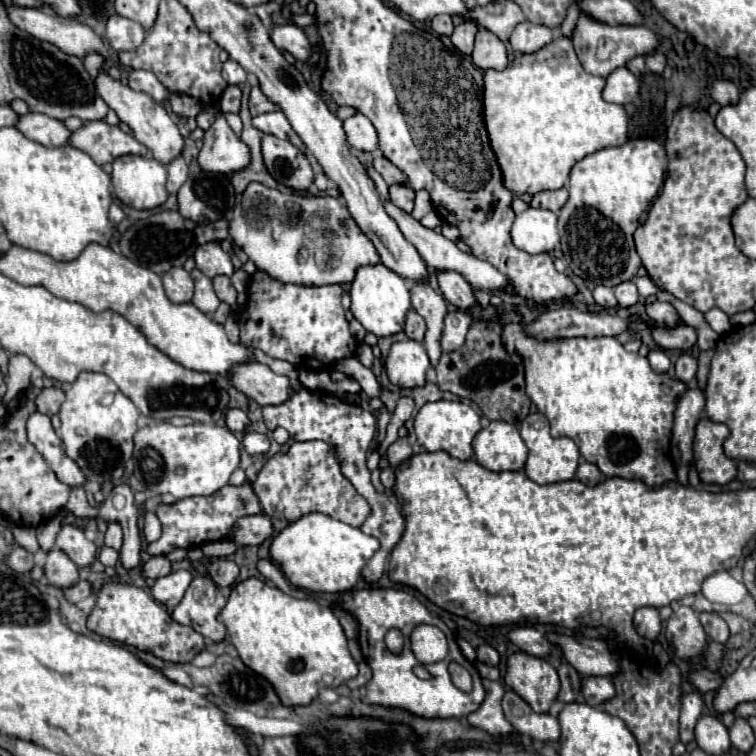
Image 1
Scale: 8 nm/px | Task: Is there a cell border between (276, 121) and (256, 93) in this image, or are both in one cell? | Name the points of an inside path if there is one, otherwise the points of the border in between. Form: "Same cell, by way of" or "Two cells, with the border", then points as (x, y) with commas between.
Two cells, with the border (252, 117), (256, 117), (257, 115), (262, 115), (265, 113), (270, 113), (271, 111), (275, 111), (275, 109), (278, 108)

